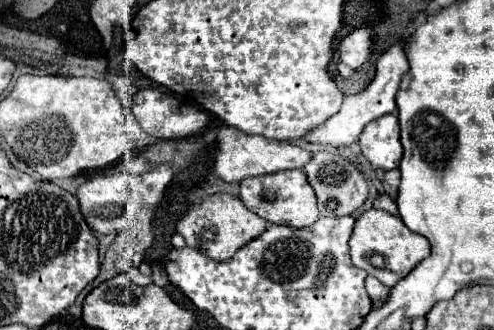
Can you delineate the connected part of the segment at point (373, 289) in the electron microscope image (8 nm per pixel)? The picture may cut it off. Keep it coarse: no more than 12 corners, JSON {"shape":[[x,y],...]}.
{"shape":[[366,278],[366,290],[372,300],[386,300],[390,288],[380,280]]}

